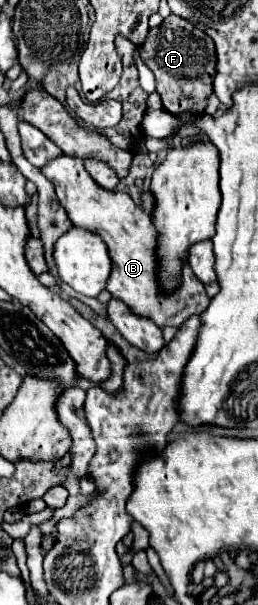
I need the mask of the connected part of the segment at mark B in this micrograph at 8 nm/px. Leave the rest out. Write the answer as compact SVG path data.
M60 155L52 159L42 169L42 173L54 183L58 201L66 209L74 227L82 227L100 235L108 245L112 259L112 275L108 279L106 289L112 293L114 299L126 303L132 313L152 319L158 327L170 325L176 329L182 327L188 317L200 315L208 307L210 297L206 295L204 285L198 281L198 277L190 271L188 263L182 263L180 285L172 291L162 289L158 281L158 237L152 219L142 213L142 209L130 199L130 195L98 187L98 183L94 183L94 179L90 179L90 175L86 173L84 161L78 157Z

